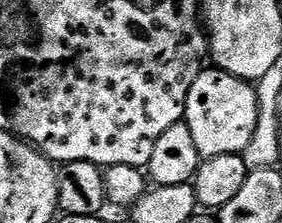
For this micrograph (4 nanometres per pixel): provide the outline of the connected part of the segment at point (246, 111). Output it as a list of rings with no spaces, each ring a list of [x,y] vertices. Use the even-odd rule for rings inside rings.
[[[204,69],[197,81],[193,81],[193,89],[189,89],[185,122],[203,159],[242,155],[245,145],[253,138],[253,129],[257,129],[258,112],[259,92],[248,80],[218,69]]]

